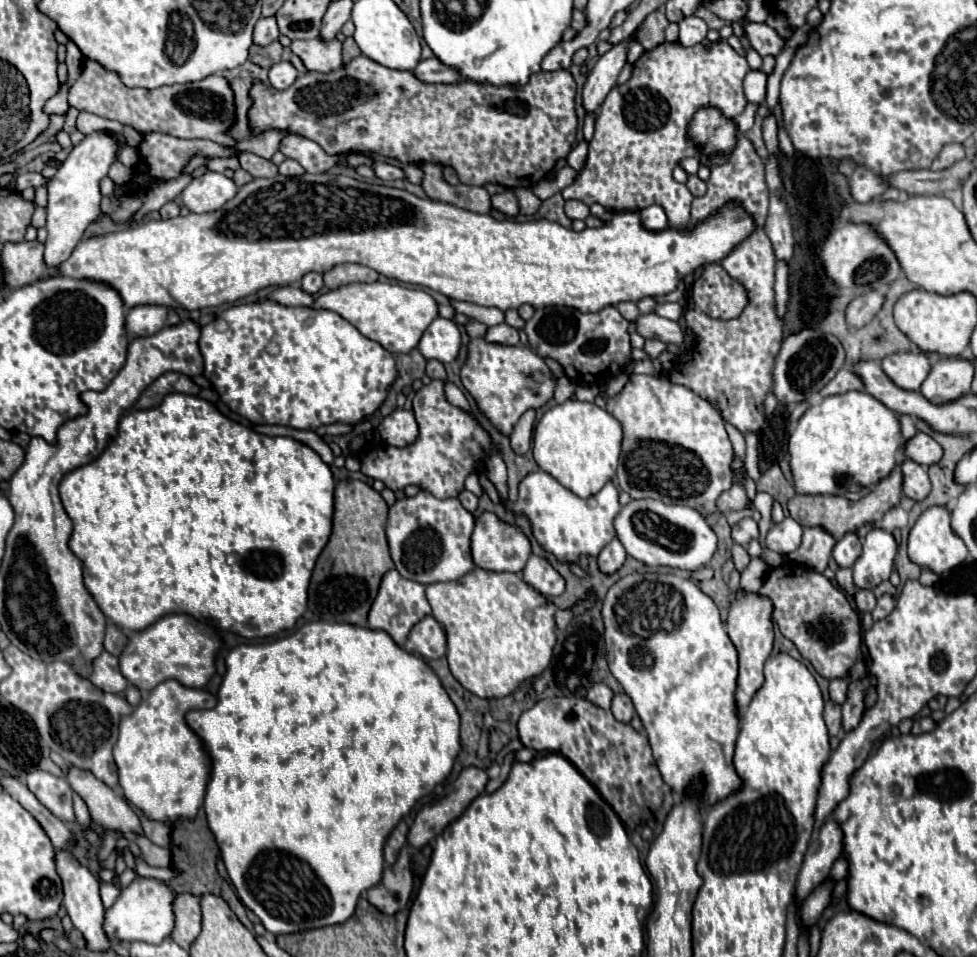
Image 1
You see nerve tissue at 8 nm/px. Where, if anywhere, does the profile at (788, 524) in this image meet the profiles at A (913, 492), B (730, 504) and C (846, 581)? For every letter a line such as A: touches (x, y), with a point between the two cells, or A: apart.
A: apart
B: apart
C: apart

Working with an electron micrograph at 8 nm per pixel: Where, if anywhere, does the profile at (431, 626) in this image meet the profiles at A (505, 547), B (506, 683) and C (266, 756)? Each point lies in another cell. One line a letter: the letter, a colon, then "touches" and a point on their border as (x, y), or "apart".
A: apart
B: touches (444, 630)
C: touches (415, 653)

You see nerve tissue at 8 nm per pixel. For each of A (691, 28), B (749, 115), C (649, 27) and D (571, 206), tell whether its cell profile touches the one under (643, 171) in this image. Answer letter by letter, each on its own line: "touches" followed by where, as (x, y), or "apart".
A: touches (689, 46)
B: touches (741, 112)
C: touches (654, 47)
D: touches (578, 199)

